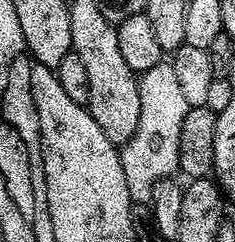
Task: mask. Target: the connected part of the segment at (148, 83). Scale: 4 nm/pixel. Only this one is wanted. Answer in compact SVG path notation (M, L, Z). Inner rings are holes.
M169 61L156 64L156 68L148 68L138 79L140 88L140 124L136 124L136 132L132 140L121 147L124 181L128 183L131 203L149 203L156 184L160 180L179 173L180 160L180 128L184 128L184 118L188 116L190 105L180 88L176 68Z

